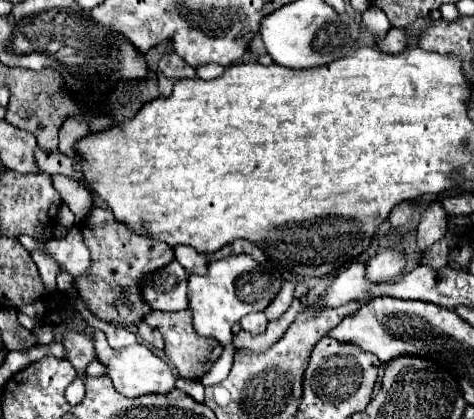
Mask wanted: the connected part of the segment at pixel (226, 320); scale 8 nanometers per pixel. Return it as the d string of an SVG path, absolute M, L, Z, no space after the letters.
M227 256L221 260L211 260L207 264L205 274L191 274L187 282L187 298L189 298L189 308L193 312L193 328L199 336L207 336L213 340L219 340L225 346L225 352L221 354L215 362L215 366L201 378L203 386L213 386L219 384L231 370L233 366L235 350L233 350L233 336L231 336L231 326L241 320L249 312L265 310L269 302L275 298L283 284L283 276L273 266L261 266L249 256Z

